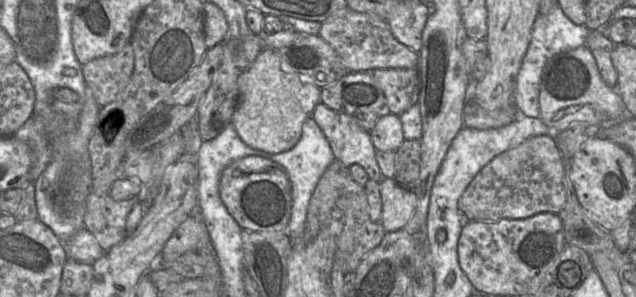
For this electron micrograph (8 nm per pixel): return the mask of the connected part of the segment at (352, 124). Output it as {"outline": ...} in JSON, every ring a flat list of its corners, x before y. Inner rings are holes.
{"outline":[[319,102,312,114,318,126,327,138,335,160,349,168,351,165,361,166,369,179,381,183,385,178,376,162,370,133,361,128,355,116,337,112]]}

